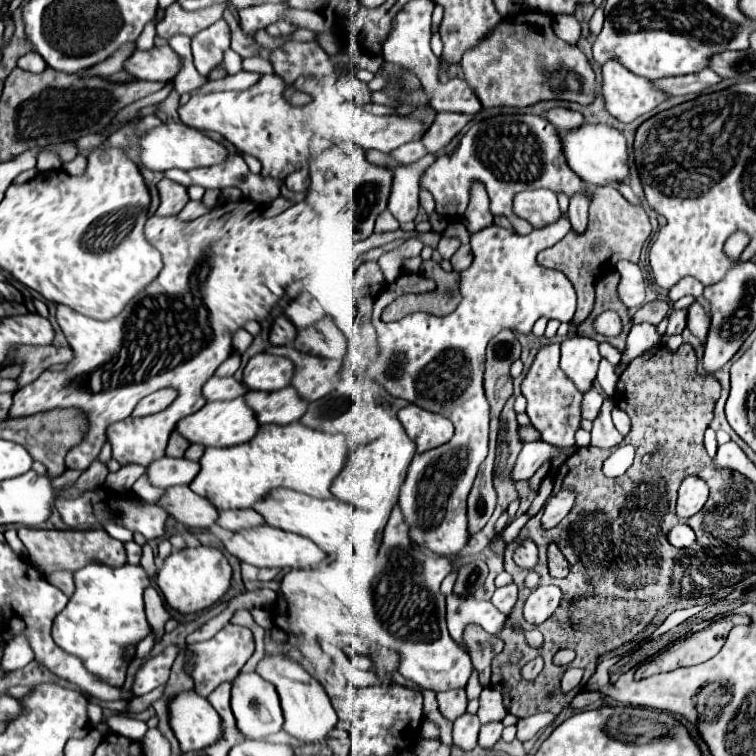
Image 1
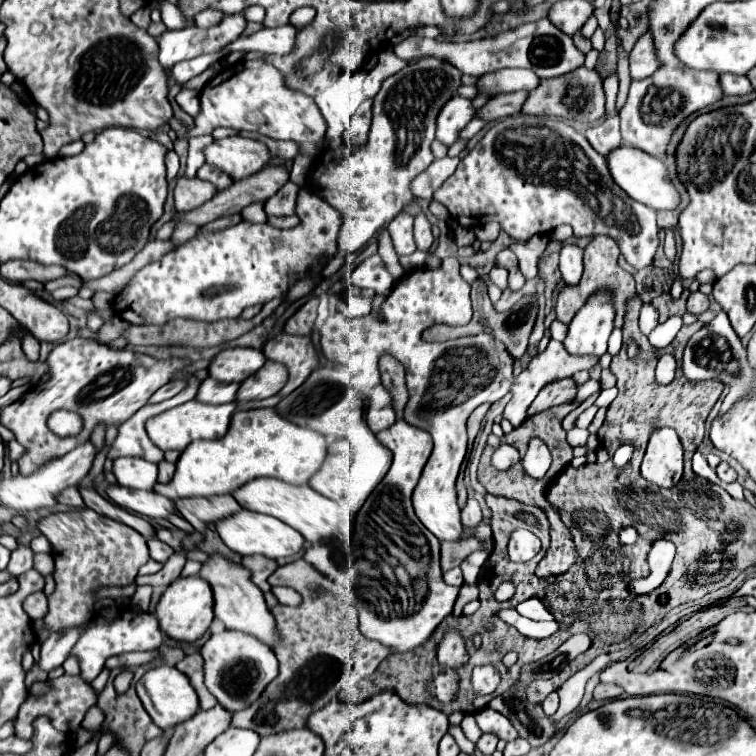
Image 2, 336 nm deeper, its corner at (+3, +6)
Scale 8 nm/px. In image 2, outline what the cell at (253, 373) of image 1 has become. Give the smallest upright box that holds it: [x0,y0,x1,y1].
[207,347,265,383]

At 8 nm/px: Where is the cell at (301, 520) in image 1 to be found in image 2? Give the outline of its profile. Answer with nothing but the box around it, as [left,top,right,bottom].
[231,479,339,543]

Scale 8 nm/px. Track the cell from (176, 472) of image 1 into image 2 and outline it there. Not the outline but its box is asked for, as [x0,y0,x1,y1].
[113,457,157,489]

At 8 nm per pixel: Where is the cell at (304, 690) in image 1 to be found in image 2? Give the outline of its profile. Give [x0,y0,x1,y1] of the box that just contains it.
[199,553,277,647]

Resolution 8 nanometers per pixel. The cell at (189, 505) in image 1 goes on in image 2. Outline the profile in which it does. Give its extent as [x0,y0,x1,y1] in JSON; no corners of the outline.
[107,485,177,519]

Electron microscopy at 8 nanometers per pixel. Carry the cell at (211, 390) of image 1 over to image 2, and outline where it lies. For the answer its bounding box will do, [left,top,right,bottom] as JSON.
[195,377,239,403]

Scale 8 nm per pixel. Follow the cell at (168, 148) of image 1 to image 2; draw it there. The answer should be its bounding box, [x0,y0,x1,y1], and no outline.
[205,135,271,181]

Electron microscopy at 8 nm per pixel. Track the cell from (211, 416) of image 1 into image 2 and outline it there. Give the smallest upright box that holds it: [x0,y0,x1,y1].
[147,399,235,451]

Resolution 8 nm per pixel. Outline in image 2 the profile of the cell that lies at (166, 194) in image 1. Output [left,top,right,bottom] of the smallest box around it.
[175,177,217,211]

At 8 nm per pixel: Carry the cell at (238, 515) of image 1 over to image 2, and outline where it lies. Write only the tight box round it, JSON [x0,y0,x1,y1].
[175,495,241,531]

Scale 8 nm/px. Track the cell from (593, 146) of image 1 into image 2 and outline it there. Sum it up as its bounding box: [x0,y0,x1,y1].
[607,145,681,211]

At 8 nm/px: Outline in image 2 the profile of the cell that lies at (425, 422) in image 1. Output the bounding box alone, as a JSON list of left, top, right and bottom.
[347,421,459,653]

